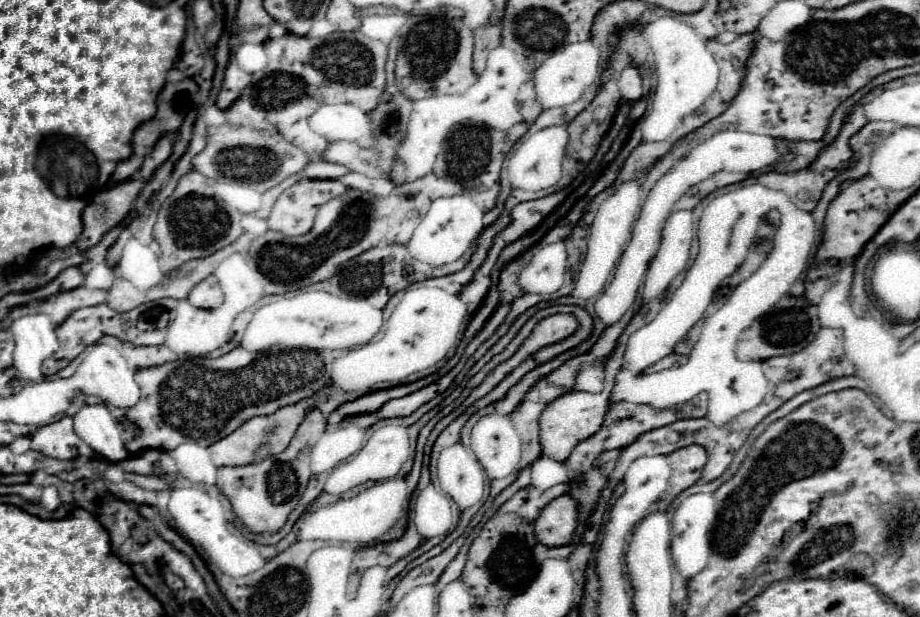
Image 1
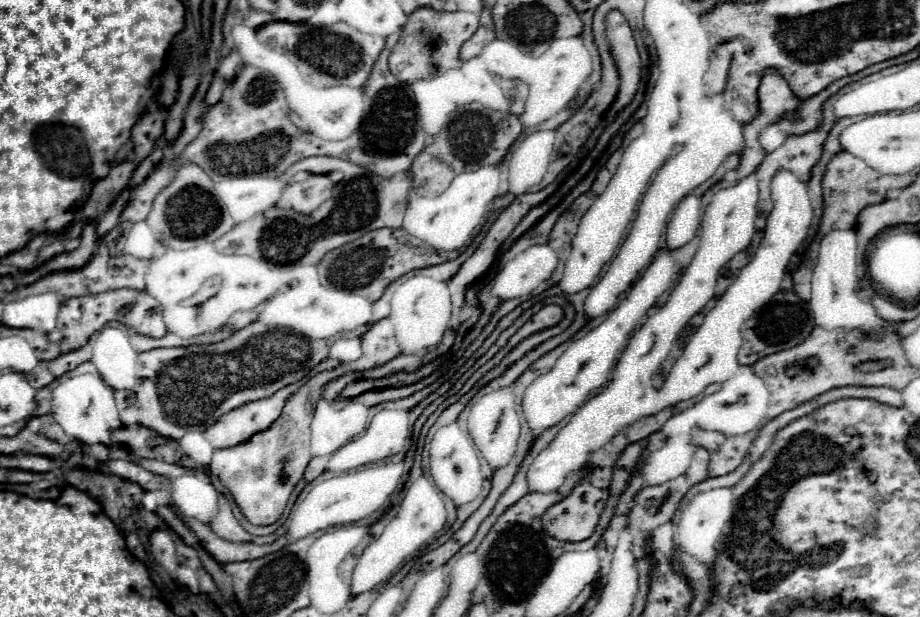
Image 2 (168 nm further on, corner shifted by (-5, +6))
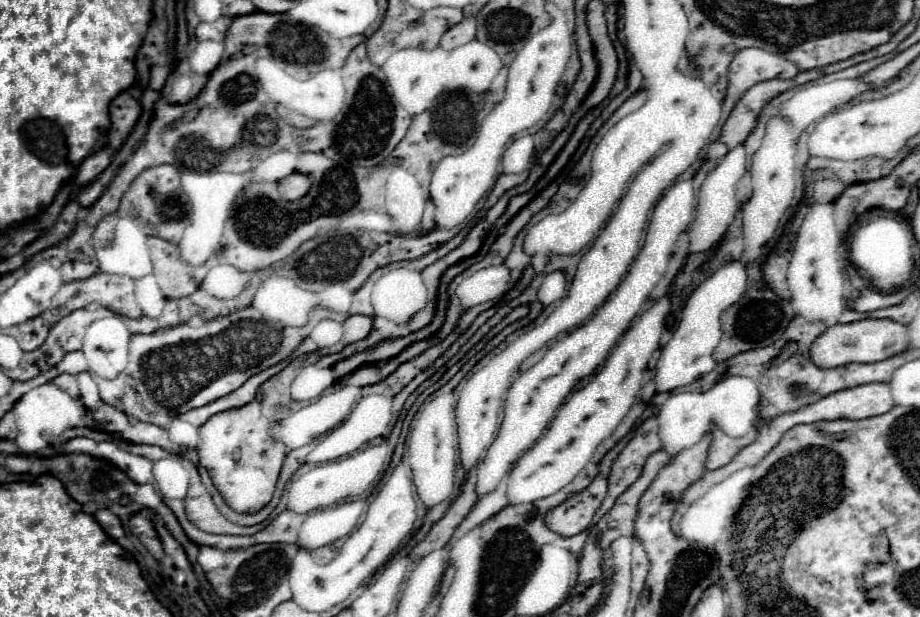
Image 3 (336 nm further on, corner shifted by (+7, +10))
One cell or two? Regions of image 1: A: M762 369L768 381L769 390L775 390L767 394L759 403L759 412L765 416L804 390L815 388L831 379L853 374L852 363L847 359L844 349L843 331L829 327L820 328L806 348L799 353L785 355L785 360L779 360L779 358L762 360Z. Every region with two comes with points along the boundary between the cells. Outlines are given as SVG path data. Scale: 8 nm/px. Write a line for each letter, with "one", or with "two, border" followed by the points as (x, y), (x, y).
A: one

